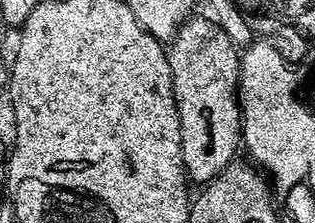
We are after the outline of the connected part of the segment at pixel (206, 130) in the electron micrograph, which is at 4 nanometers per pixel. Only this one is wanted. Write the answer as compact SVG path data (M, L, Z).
M189 17L171 40L167 48L172 74L172 96L180 118L180 156L184 162L184 173L193 184L208 183L222 169L226 169L237 158L236 150L242 147L242 112L240 110L240 56L237 45L232 43L222 28L205 17Z

